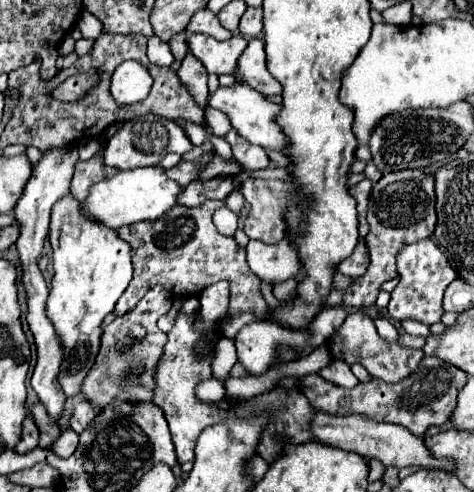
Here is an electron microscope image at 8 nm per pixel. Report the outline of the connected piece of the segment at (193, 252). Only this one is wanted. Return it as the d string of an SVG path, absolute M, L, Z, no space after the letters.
M209 200L202 206L186 208L186 214L184 212L168 212L168 214L164 214L164 218L158 218L154 222L142 221L130 226L124 226L124 228L118 230L118 236L124 238L132 248L134 278L132 278L130 286L120 296L120 300L118 300L116 308L114 308L116 316L126 314L156 284L162 284L171 295L182 296L184 294L195 295L202 292L204 288L208 288L210 284L220 282L220 280L230 282L230 308L228 308L230 316L244 314L244 312L252 312L260 320L264 320L264 316L268 316L268 304L264 302L264 298L260 294L260 278L248 268L245 248L240 247L234 237L220 234L213 224L212 214L217 205L217 201Z

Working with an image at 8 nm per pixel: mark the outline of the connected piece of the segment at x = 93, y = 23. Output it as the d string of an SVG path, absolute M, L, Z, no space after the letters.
M84 10L84 12L80 14L80 18L78 18L78 28L80 28L80 32L82 32L84 38L96 38L96 34L102 30L100 24L98 24L98 20L96 20L88 10Z

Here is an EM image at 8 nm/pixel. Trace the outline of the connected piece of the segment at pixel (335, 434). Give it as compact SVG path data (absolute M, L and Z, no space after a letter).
M316 412L312 420L312 432L322 444L344 448L348 452L356 452L364 458L376 458L384 466L396 466L396 468L408 468L408 466L420 466L420 468L432 468L432 470L446 470L454 472L456 462L452 458L434 458L432 452L424 446L424 438L414 436L410 430L404 430L396 424L386 422L374 422L364 416L352 414L352 416L330 416L324 412Z

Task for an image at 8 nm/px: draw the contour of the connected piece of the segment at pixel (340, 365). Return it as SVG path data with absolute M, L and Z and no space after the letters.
M334 358L334 360L332 360L326 368L322 368L318 374L320 374L324 380L328 380L328 382L340 386L340 388L354 388L354 386L358 384L358 380L356 380L356 376L352 374L350 366L348 366L344 360L338 360L338 358Z

